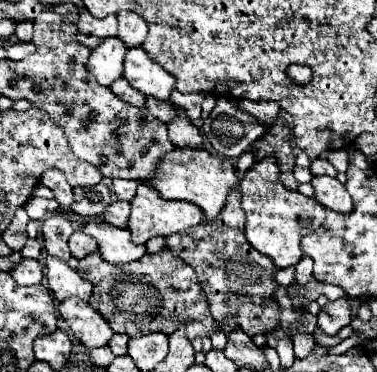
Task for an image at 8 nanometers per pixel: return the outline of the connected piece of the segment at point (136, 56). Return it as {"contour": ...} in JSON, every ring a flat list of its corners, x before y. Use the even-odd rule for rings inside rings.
{"contour":[[128,49,124,57,124,73,122,77,146,97,156,97,160,101,168,101,174,89,174,77,164,71,160,65,150,61,144,49]]}

